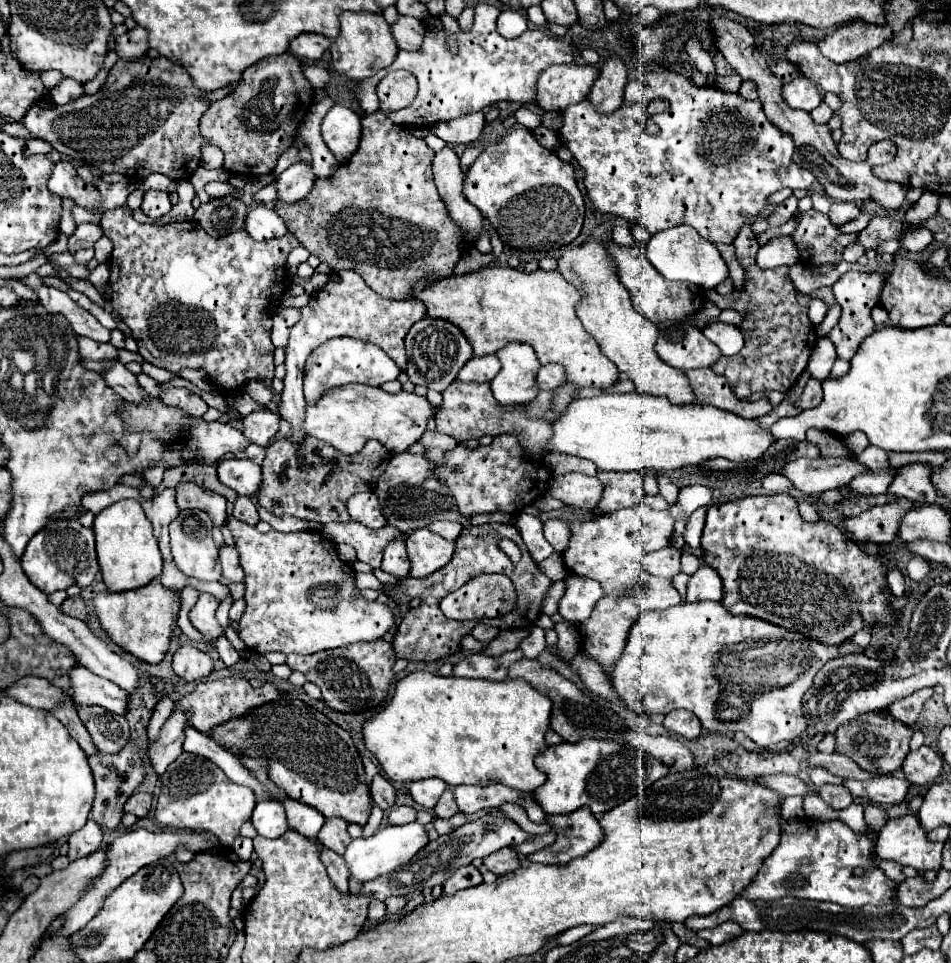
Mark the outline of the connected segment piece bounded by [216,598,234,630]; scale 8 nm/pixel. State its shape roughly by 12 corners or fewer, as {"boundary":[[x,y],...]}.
{"boundary":[[226,598],[218,610],[216,618],[226,630],[230,624],[228,610],[232,606],[232,598]]}

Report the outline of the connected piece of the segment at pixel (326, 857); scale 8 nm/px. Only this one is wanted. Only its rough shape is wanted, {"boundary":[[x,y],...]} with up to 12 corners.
{"boundary":[[324,848],[324,862],[334,888],[348,894],[348,872],[342,856]]}

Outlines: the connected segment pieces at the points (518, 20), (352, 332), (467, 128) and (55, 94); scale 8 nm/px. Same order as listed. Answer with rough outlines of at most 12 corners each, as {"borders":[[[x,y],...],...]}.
{"borders":[[[502,10],[498,32],[518,38],[528,30],[528,20],[516,10]],[[354,270],[312,294],[290,328],[280,416],[304,438],[304,362],[336,336],[370,340],[404,370],[420,300],[380,298]],[[484,114],[438,122],[444,142],[472,144],[482,136]],[[62,80],[52,98],[56,104],[68,104],[84,94],[80,82]]]}

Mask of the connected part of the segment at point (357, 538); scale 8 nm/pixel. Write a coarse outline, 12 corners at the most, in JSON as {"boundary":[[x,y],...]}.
{"boundary":[[354,520],[328,522],[322,534],[350,544],[358,560],[380,568],[384,546],[402,536],[394,526],[370,530]]}

